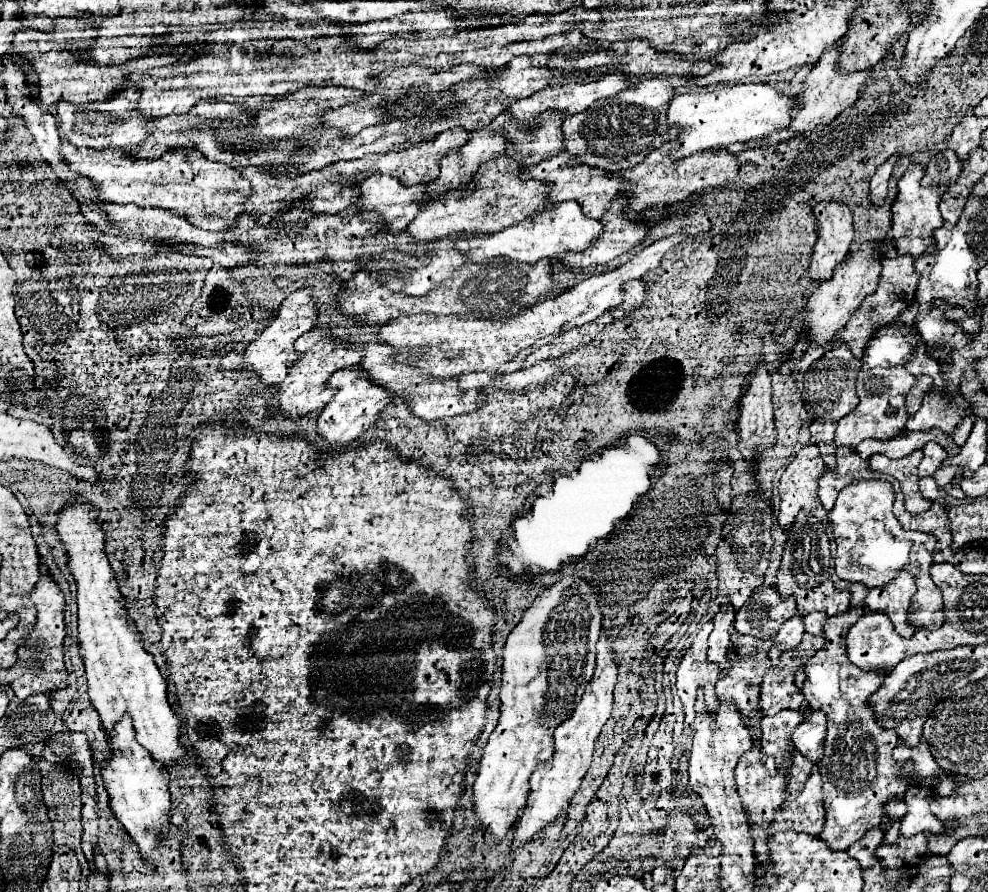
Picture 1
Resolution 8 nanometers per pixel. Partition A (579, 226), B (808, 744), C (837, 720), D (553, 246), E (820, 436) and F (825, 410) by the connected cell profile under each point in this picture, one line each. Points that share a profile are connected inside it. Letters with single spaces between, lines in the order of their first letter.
A D
B
C
E
F

